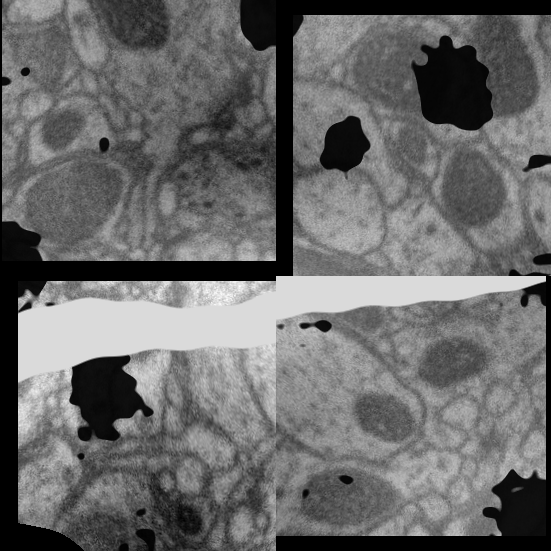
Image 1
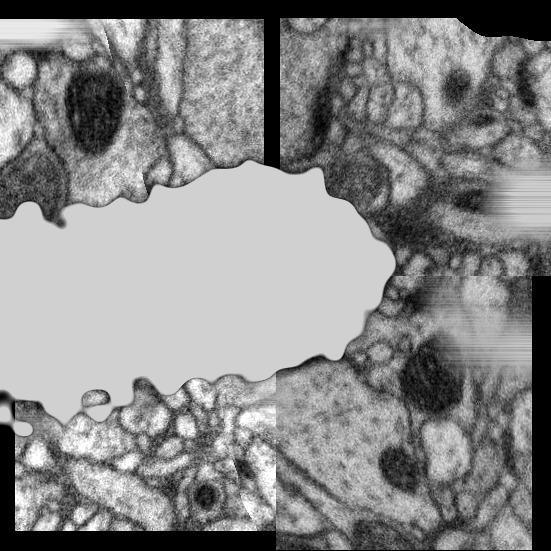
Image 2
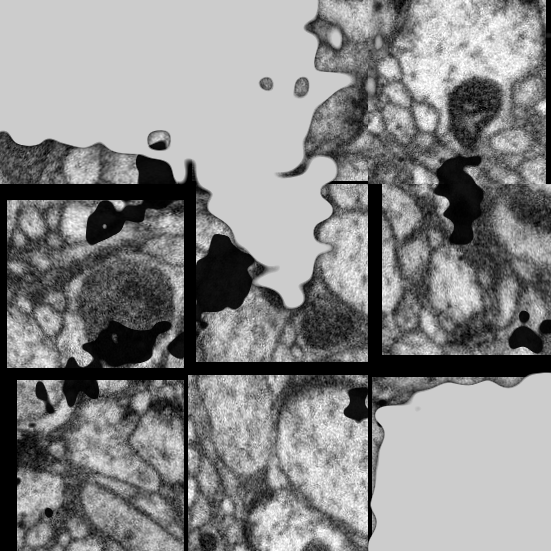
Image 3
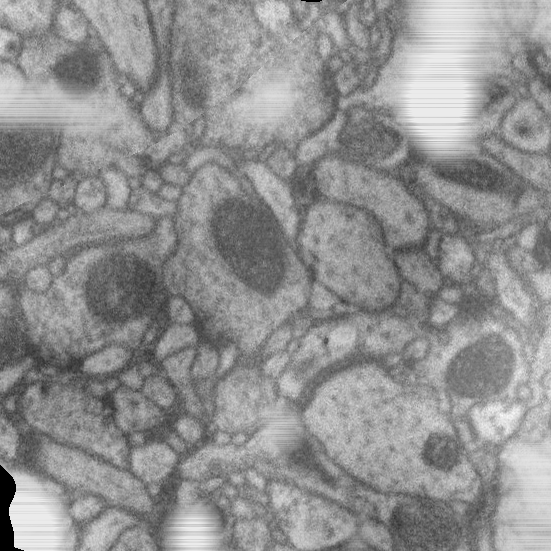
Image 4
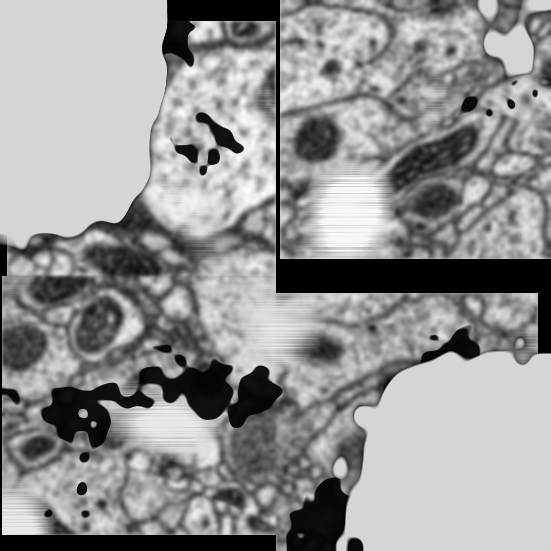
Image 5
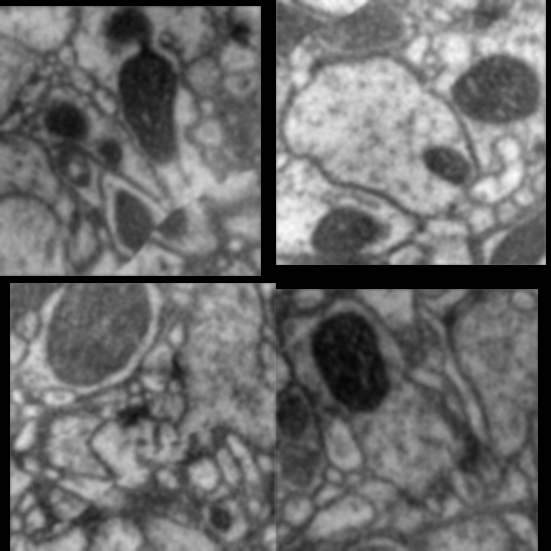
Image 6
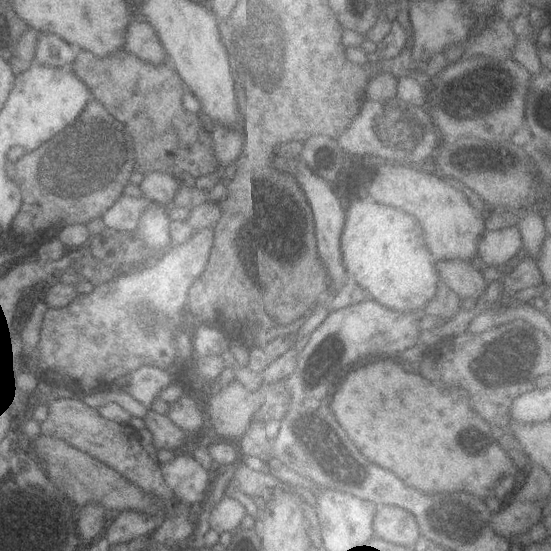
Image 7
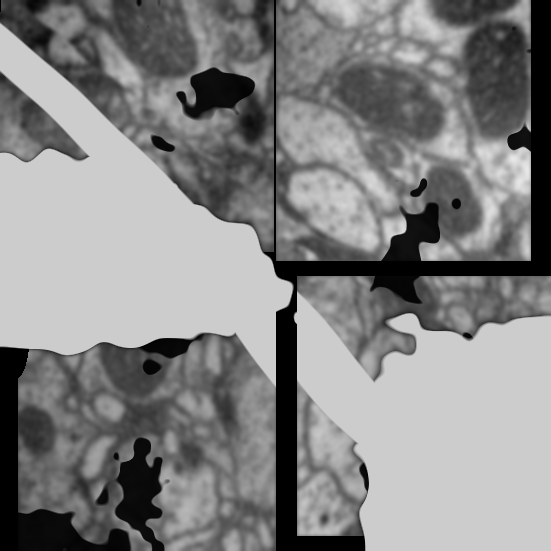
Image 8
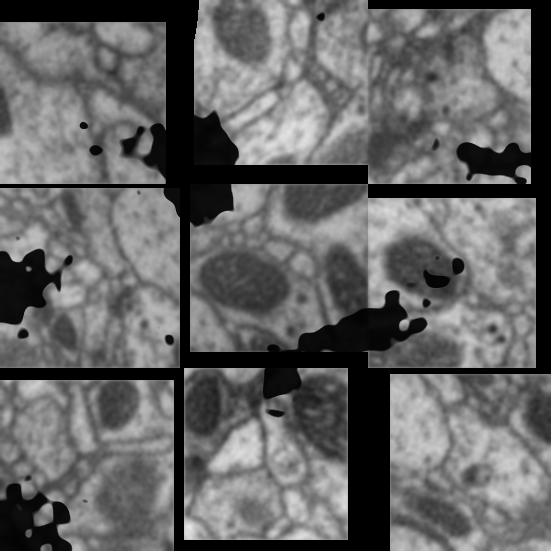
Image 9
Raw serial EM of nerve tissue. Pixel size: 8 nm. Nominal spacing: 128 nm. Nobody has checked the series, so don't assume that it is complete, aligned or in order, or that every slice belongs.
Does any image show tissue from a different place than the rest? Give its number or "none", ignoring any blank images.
5

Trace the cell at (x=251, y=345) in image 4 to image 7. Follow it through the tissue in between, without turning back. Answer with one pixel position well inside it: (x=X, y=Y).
(x=294, y=76)

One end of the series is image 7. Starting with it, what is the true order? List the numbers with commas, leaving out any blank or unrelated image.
7, 4, 2, 3, 6, 8, 1, 9

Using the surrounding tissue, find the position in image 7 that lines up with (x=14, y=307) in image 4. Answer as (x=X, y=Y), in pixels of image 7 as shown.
(x=36, y=326)

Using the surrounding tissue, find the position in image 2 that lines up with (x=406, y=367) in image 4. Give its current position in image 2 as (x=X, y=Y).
(x=365, y=371)

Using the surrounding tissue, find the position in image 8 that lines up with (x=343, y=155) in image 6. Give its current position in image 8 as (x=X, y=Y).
(x=353, y=465)

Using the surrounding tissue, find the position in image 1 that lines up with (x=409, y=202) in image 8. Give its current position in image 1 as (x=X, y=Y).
(x=421, y=195)

